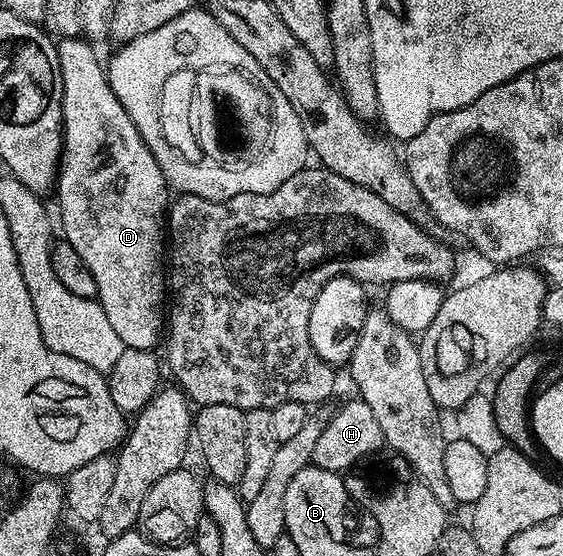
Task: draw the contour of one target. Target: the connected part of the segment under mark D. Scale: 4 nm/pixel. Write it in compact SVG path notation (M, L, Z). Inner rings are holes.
M61 37L56 40L57 44L57 60L59 61L59 65L61 66L61 80L63 81L63 101L61 102L61 134L63 136L63 142L61 144L61 161L57 169L57 182L55 184L55 196L57 195L57 207L61 210L61 223L59 219L59 227L65 230L65 235L63 235L64 242L69 243L71 245L71 249L75 249L75 253L79 253L79 257L83 262L85 262L85 267L87 269L91 269L91 277L95 277L95 285L97 286L97 302L103 305L103 313L107 313L107 321L111 321L111 325L115 328L115 333L119 333L119 341L123 341L123 345L127 348L131 349L147 349L148 351L154 350L158 345L157 342L162 342L163 332L167 327L167 275L163 270L163 260L167 255L167 231L166 231L166 223L167 223L167 208L171 203L171 187L165 182L163 169L159 165L159 161L155 161L155 157L151 153L151 149L147 149L147 145L143 141L143 137L139 133L139 129L135 129L135 125L131 121L131 117L127 113L127 109L123 109L123 105L119 105L119 97L115 97L115 93L111 89L111 85L109 84L109 77L106 71L106 68L103 66L103 63L100 63L97 60L97 55L95 52L94 44L86 41L81 37Z

